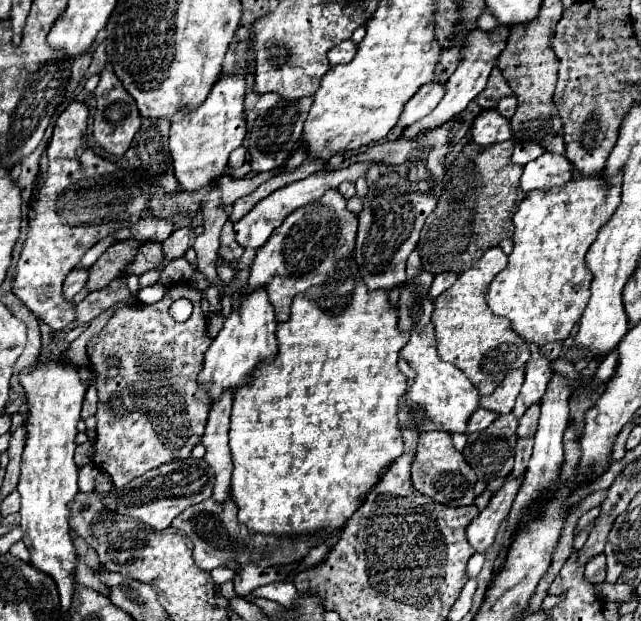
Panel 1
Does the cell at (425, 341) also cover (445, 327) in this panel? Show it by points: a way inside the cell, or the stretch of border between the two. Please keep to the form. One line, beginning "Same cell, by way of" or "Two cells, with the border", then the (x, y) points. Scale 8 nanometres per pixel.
Two cells, with the border (434, 301), (431, 322), (434, 324), (439, 356), (444, 361), (458, 366), (459, 370), (462, 370), (467, 375), (467, 378), (469, 378)

